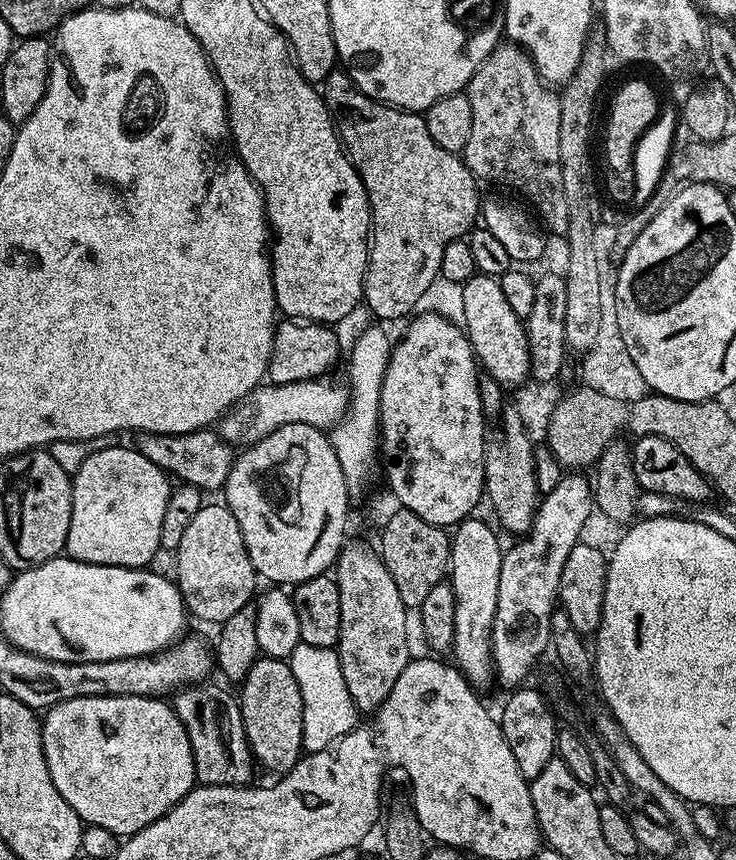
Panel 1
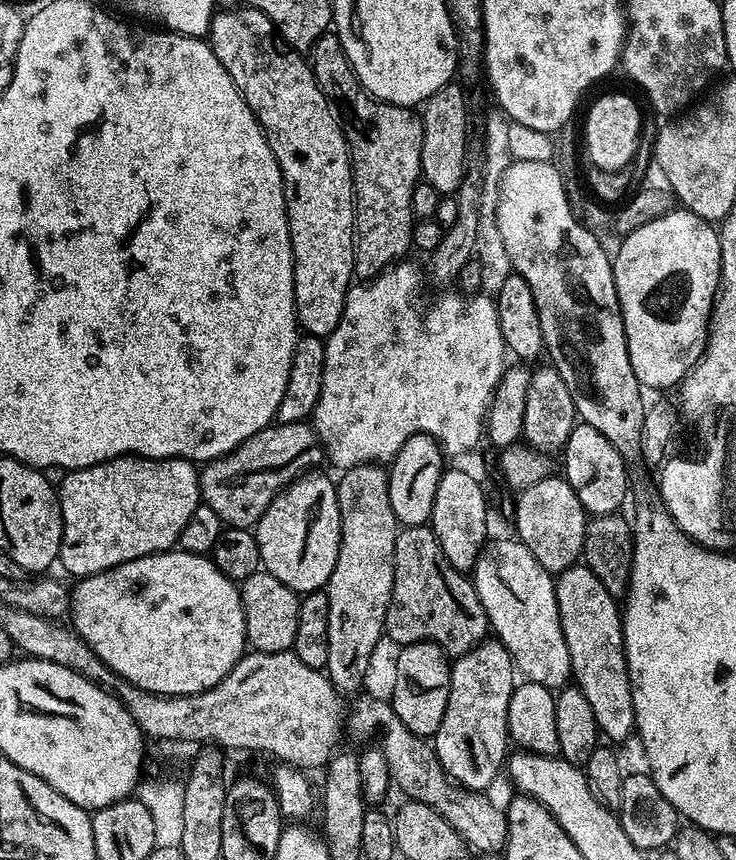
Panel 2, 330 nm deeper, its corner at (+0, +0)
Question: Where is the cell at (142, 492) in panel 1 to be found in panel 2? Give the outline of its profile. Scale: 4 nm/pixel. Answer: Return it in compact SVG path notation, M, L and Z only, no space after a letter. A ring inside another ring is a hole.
M129 454L127 456L116 456L112 460L95 464L89 468L77 468L69 471L65 476L68 477L61 484L58 484L60 517L62 518L62 538L60 539L58 564L59 567L64 567L72 575L72 578L93 576L99 572L110 570L122 562L130 562L143 556L152 556L155 552L166 552L175 549L182 534L182 526L186 526L186 522L190 522L190 514L194 514L194 510L202 502L198 468L190 460L181 460L179 458L173 458L171 460L147 460L145 456L133 456Z

